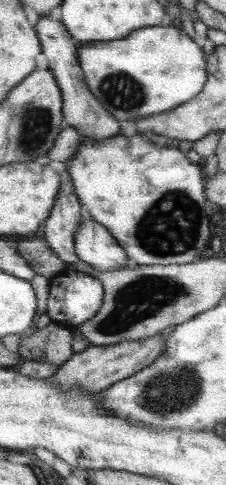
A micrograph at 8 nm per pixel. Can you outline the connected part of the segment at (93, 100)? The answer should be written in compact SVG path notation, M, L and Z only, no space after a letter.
M39 16L37 19L37 32L41 39L43 54L49 62L48 67L54 72L63 91L65 121L82 133L83 137L92 138L94 141L110 139L120 133L120 121L110 113L110 110L102 107L102 102L89 88L81 61L79 60L80 44L75 42L70 35L66 24L56 21L49 16Z

